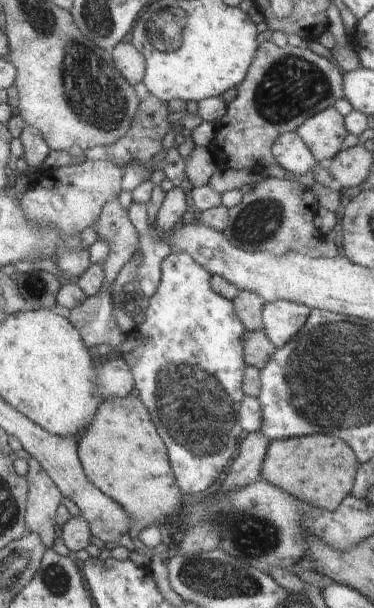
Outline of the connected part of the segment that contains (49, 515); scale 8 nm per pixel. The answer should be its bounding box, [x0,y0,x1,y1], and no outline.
[25,455,62,549]

